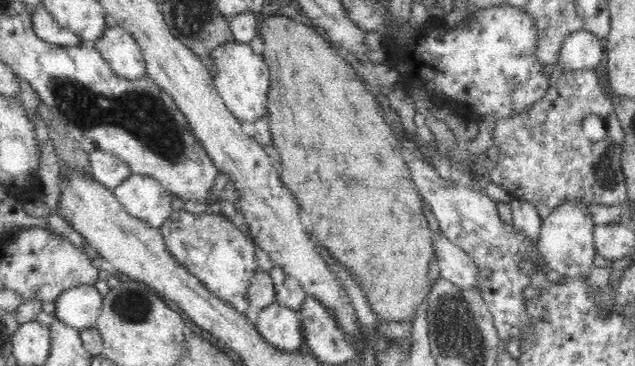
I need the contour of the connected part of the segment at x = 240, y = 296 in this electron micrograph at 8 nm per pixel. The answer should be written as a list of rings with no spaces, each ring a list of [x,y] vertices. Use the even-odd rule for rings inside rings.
[[[174,210],[159,227],[166,248],[192,275],[196,276],[210,292],[228,302],[238,312],[248,315],[248,288],[252,276],[258,271],[255,258],[257,246],[240,230],[238,219],[229,219],[224,213],[191,213]]]

